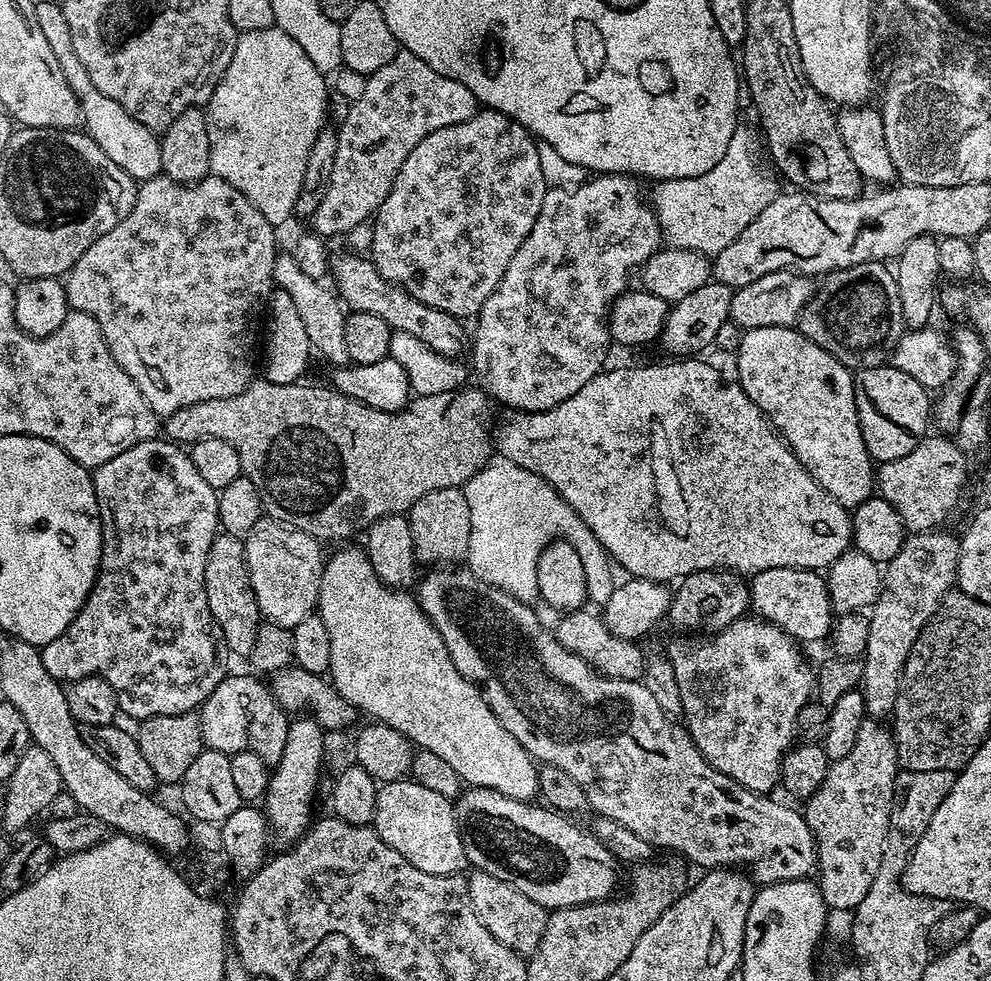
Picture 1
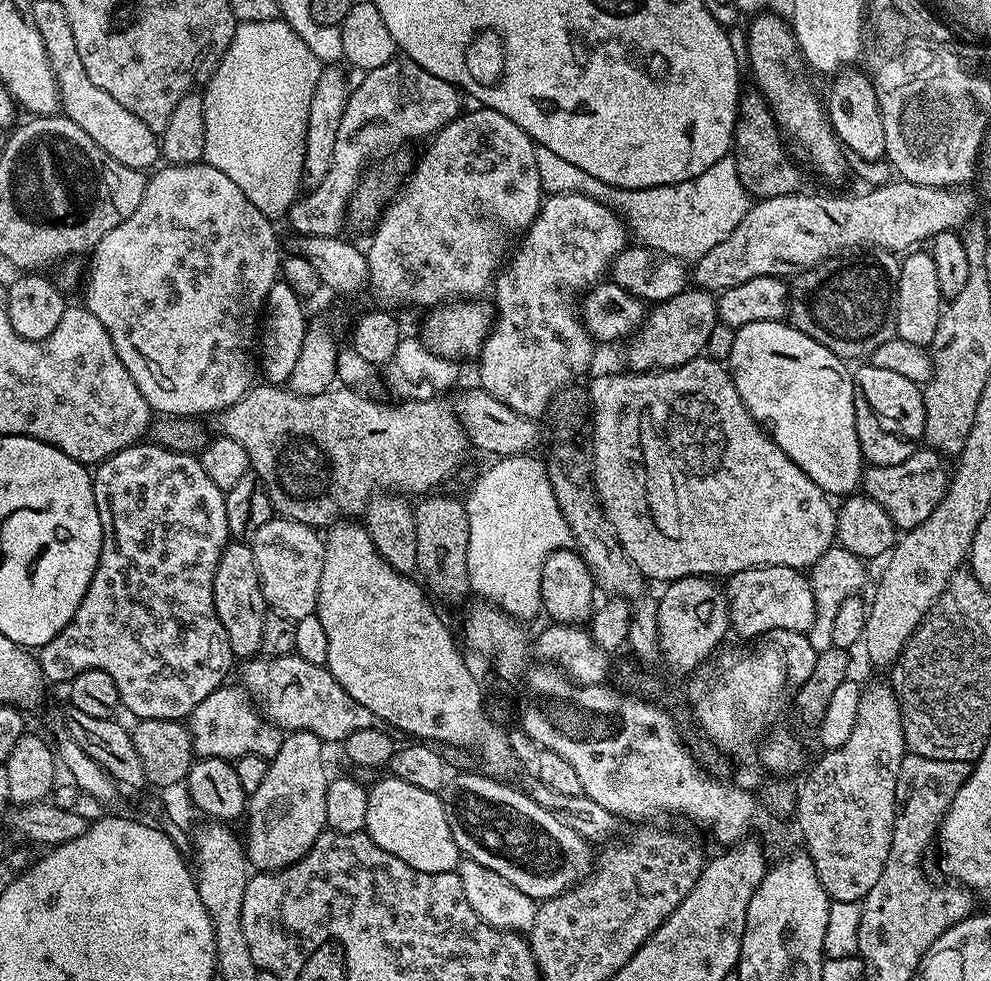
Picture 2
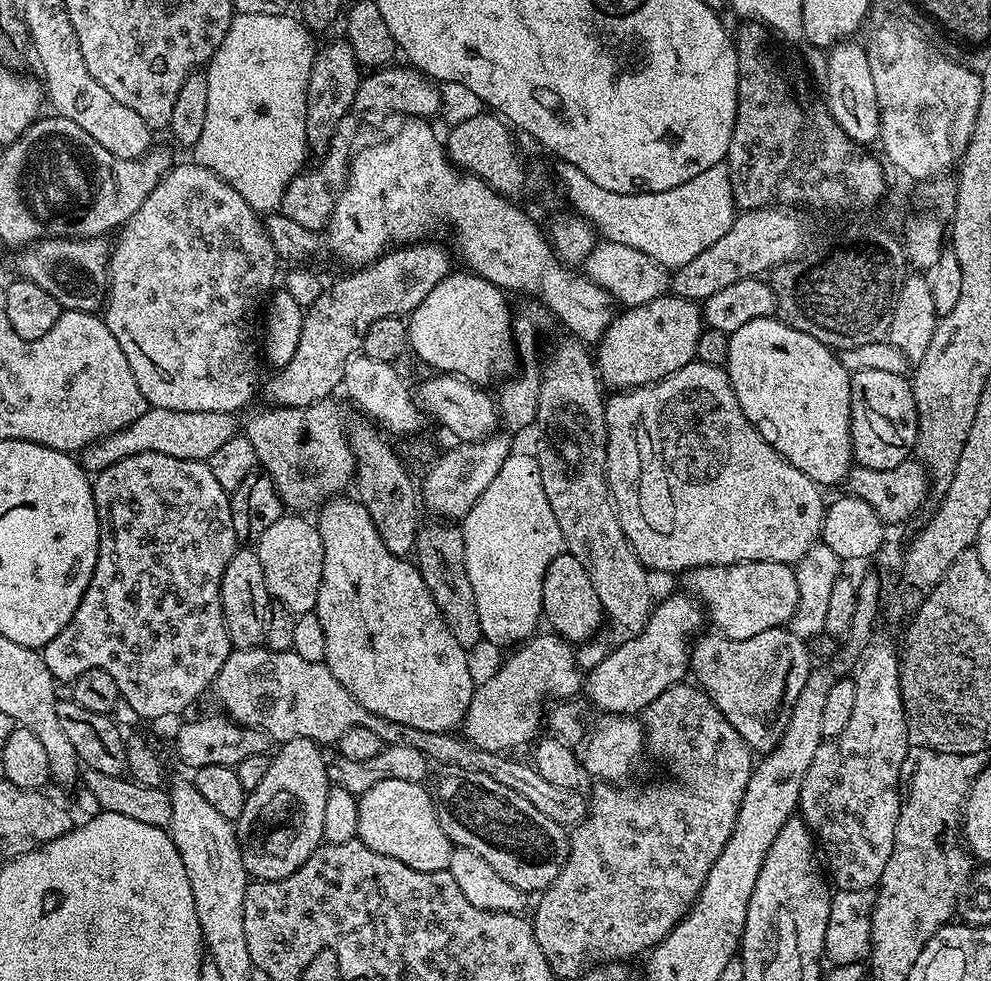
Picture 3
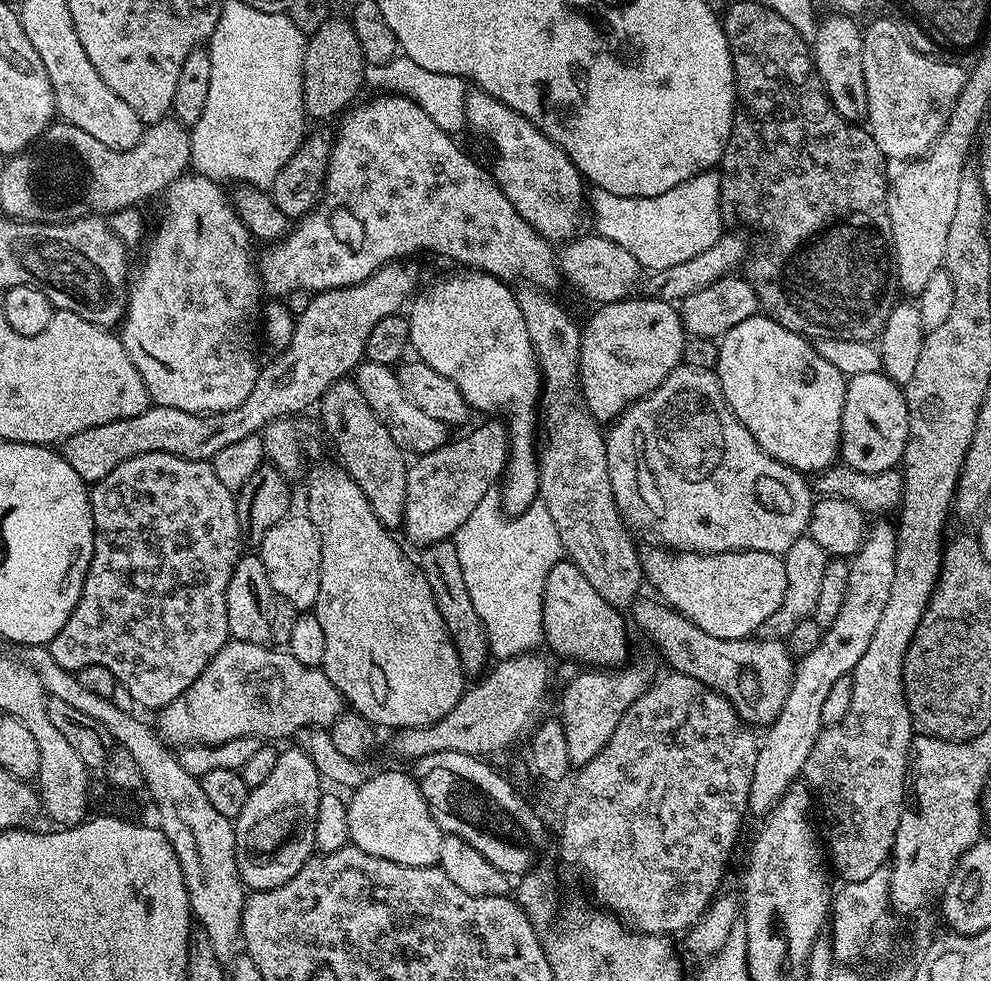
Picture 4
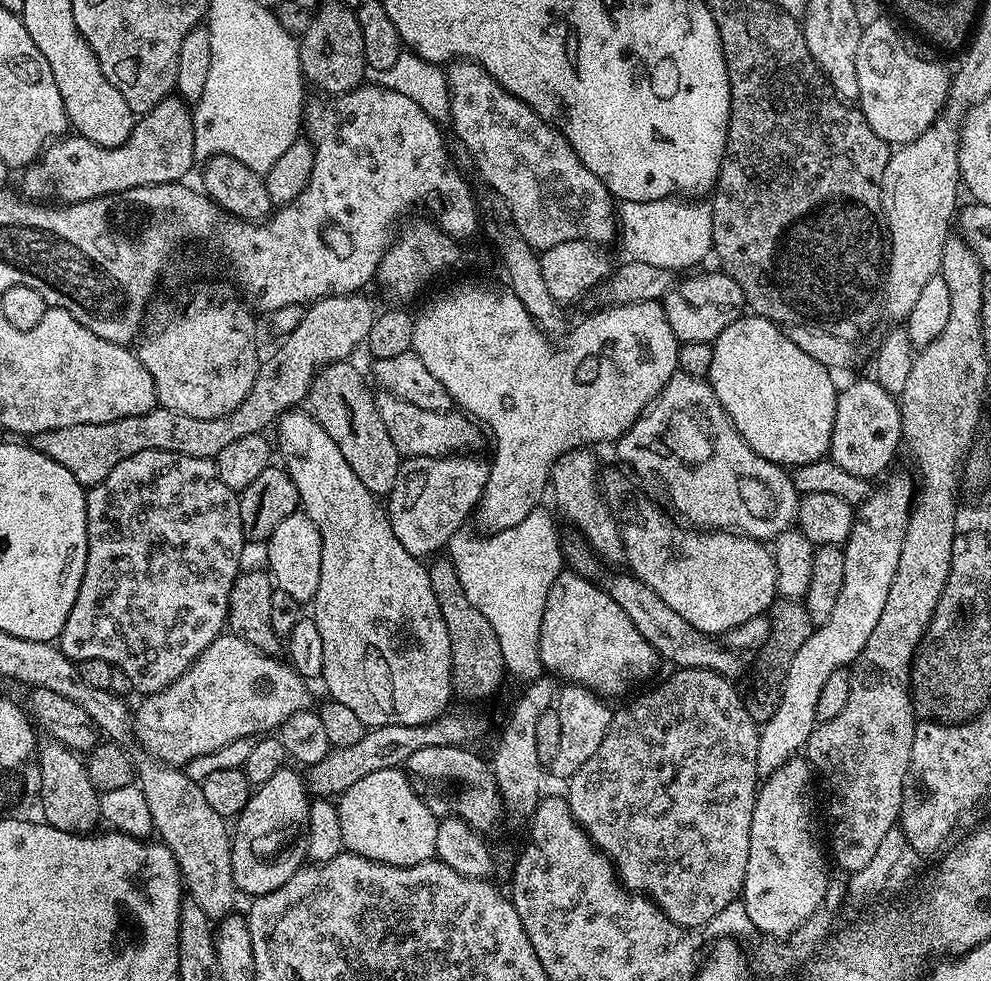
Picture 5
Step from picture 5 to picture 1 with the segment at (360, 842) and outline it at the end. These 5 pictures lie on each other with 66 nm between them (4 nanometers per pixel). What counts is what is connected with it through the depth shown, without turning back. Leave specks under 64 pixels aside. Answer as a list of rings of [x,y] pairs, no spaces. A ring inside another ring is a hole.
[[[412,778],[377,787],[371,827],[390,850],[398,850],[410,866],[418,866],[418,870],[426,870],[426,874],[459,876],[469,867],[453,801],[426,789]]]

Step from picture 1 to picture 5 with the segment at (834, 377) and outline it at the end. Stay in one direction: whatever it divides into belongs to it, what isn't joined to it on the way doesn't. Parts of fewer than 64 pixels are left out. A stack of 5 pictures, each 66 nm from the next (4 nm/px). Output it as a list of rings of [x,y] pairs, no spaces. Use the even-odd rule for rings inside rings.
[[[745,314],[738,322],[722,330],[712,349],[714,358],[706,379],[712,385],[714,394],[718,394],[718,402],[722,402],[738,434],[742,434],[754,454],[781,466],[809,464],[829,455],[838,384],[832,381],[833,373],[829,369],[814,362],[814,358],[809,358],[804,351],[798,350],[798,346],[794,346],[794,342],[790,342],[787,331],[781,325],[755,314]]]

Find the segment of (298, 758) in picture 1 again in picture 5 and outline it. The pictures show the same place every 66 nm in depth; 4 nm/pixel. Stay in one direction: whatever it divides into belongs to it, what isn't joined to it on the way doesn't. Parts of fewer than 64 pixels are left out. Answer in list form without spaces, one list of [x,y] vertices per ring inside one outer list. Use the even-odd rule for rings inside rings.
[[[286,766],[278,770],[270,782],[259,785],[235,821],[231,833],[232,873],[237,889],[248,898],[278,890],[308,860],[310,793],[305,777],[292,768],[296,769]]]

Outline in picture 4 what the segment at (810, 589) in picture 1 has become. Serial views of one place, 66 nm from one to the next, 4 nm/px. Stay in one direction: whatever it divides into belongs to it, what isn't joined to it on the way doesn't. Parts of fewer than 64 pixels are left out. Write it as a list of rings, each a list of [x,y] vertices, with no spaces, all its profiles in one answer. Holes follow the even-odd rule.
[[[651,546],[640,552],[640,569],[644,571],[645,581],[656,587],[655,595],[659,597],[668,607],[676,612],[681,612],[698,630],[706,630],[706,634],[711,634],[714,638],[726,638],[727,640],[747,640],[753,634],[759,633],[762,622],[770,618],[784,604],[787,596],[786,566],[780,556],[775,556],[769,552],[759,552],[758,550],[746,550],[745,552],[678,552],[666,549],[662,546]]]

